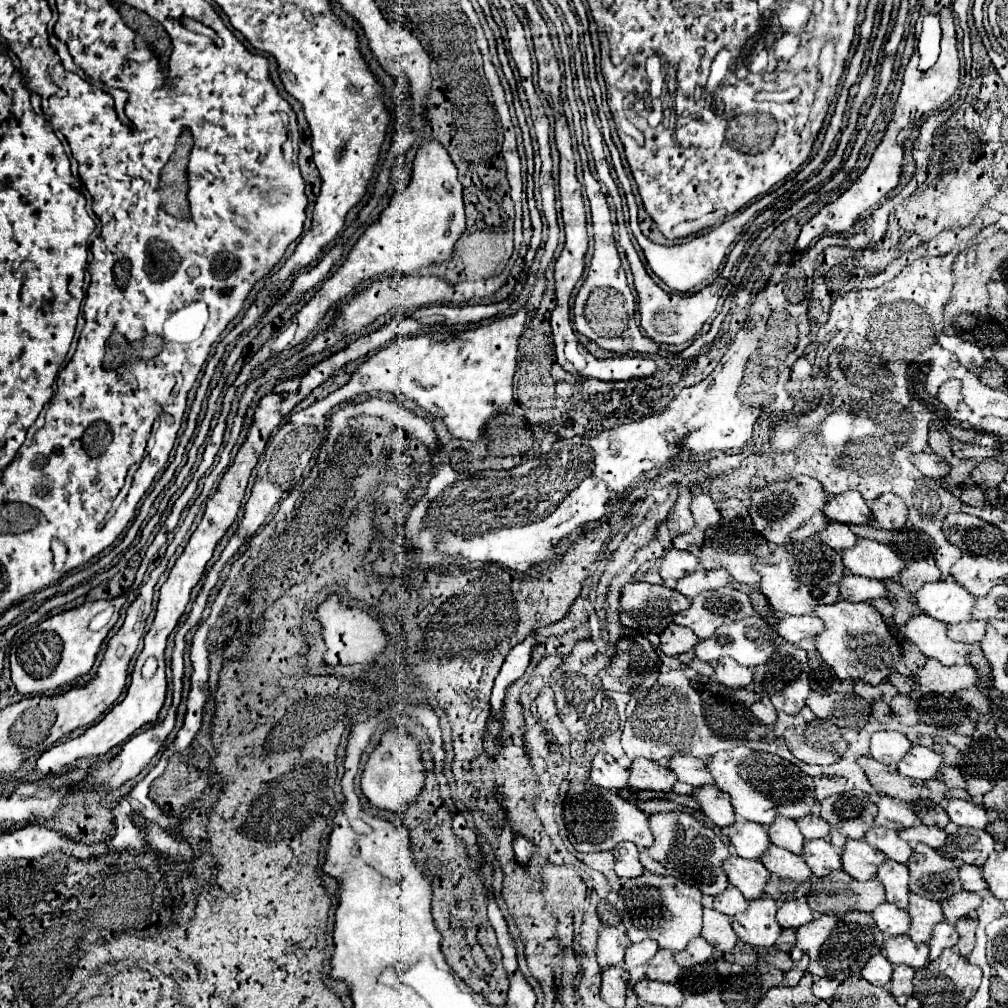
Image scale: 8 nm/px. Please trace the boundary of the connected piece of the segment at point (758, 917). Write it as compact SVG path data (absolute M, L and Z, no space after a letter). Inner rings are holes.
M760 898L748 902L748 910L740 916L732 916L732 928L736 936L750 946L774 946L782 928L776 922L776 902L772 898Z

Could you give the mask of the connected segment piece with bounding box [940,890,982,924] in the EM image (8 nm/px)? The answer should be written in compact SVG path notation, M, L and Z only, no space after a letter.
M960 890L956 896L950 896L948 900L942 900L940 904L942 904L942 912L946 916L946 922L954 924L958 918L974 912L980 906L980 902L982 902L980 894Z

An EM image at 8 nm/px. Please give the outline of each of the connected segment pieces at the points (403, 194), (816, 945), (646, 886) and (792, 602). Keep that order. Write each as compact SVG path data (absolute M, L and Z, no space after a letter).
M426 140L426 142L422 142L422 146L416 152L416 158L412 162L410 180L394 192L390 204L382 210L378 222L370 224L360 234L360 238L352 246L346 262L322 284L322 288L314 294L314 298L308 300L304 304L304 308L294 316L294 320L298 324L298 328L296 328L296 344L302 342L318 326L318 322L324 318L328 308L332 308L342 298L346 298L350 292L354 292L364 280L370 280L374 276L382 276L386 272L388 274L392 274L392 272L394 274L416 274L424 266L448 260L452 256L454 242L460 238L464 228L466 228L466 218L464 218L464 202L462 202L462 184L458 182L456 166L450 160L446 148L438 140Z
M850 912L846 916L828 916L822 914L816 920L808 922L806 926L796 928L796 944L790 952L790 958L798 962L802 954L808 954L810 964L808 972L820 978L832 980L846 980L850 976L858 976L862 966L882 950L884 934L876 928L874 920L866 912Z
M644 872L638 878L622 880L622 888L618 892L616 910L622 918L622 924L626 926L626 936L632 942L640 942L646 938L652 938L660 944L660 948L680 952L686 948L686 944L700 936L702 930L702 894L680 882L678 878L664 878L656 876L652 872Z
M820 538L804 540L804 544L784 544L784 548L776 546L768 556L754 558L752 566L760 574L760 592L776 612L804 616L818 604L834 604L840 600L838 582L844 574L842 556Z

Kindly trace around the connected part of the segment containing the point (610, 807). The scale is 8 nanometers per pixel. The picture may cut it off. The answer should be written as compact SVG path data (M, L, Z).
M574 784L564 798L564 822L566 836L576 852L602 852L612 850L618 842L630 840L638 848L648 848L654 838L648 828L648 816L638 810L636 804L622 800L618 794L594 784Z

